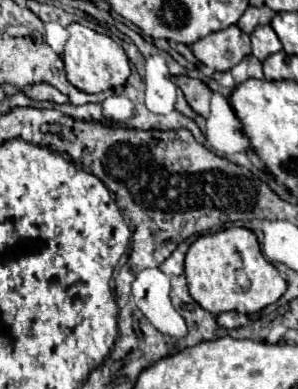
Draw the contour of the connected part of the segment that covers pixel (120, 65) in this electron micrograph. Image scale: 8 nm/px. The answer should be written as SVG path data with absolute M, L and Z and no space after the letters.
M69 24L67 32L69 32L69 40L63 50L63 64L65 64L67 78L75 88L95 94L115 86L123 86L127 82L131 72L129 58L111 36L99 34L83 24Z

